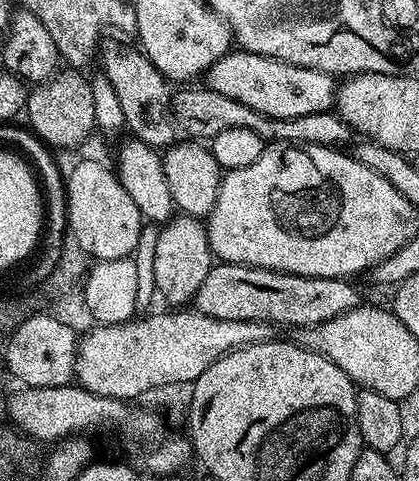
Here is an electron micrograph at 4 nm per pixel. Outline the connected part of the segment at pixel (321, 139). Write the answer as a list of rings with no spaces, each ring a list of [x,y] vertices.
[[[186,85],[175,90],[172,95],[174,122],[183,132],[186,131],[191,140],[208,141],[216,137],[216,133],[225,133],[228,129],[252,129],[264,141],[281,141],[283,143],[311,143],[321,147],[345,148],[346,142],[352,138],[350,126],[333,110],[320,113],[308,113],[308,117],[292,117],[291,119],[273,119],[264,113],[256,113],[256,109],[248,109],[248,105],[240,105],[240,101],[232,101],[232,97],[224,97],[224,93],[216,93],[205,85]]]

